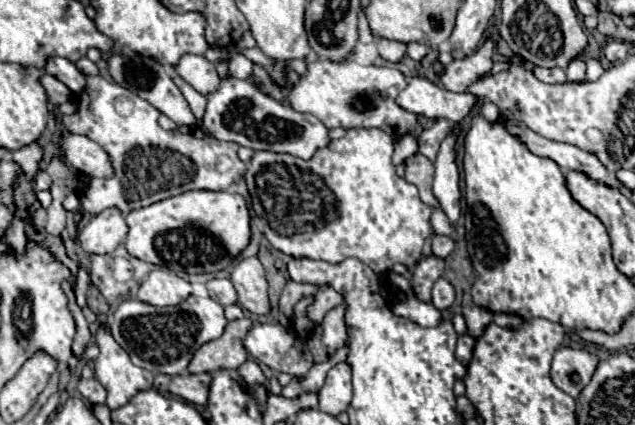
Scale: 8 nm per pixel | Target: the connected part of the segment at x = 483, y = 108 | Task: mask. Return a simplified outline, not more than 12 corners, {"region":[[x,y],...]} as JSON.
{"region":[[481,103],[481,113],[489,123],[497,123],[503,117],[497,105]]}

